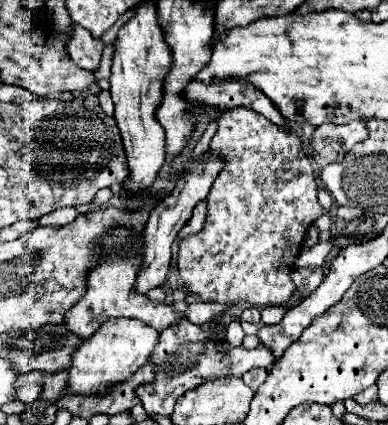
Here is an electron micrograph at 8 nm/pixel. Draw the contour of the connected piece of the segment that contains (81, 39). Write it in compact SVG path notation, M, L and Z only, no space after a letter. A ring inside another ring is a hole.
M76 26L76 32L68 42L68 56L76 66L94 72L100 66L102 50L104 50L102 40L92 38L90 32L86 32L82 26Z

